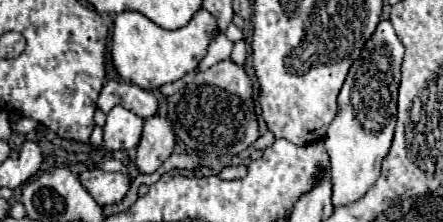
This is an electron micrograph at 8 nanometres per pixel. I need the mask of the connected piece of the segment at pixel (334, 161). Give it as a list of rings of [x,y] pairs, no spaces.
[[[379,20],[373,36],[365,42],[361,56],[351,64],[347,80],[339,92],[337,118],[331,122],[325,148],[331,160],[333,206],[347,206],[359,200],[379,176],[379,166],[387,154],[397,114],[397,88],[401,80],[401,60],[405,48],[389,20]]]

